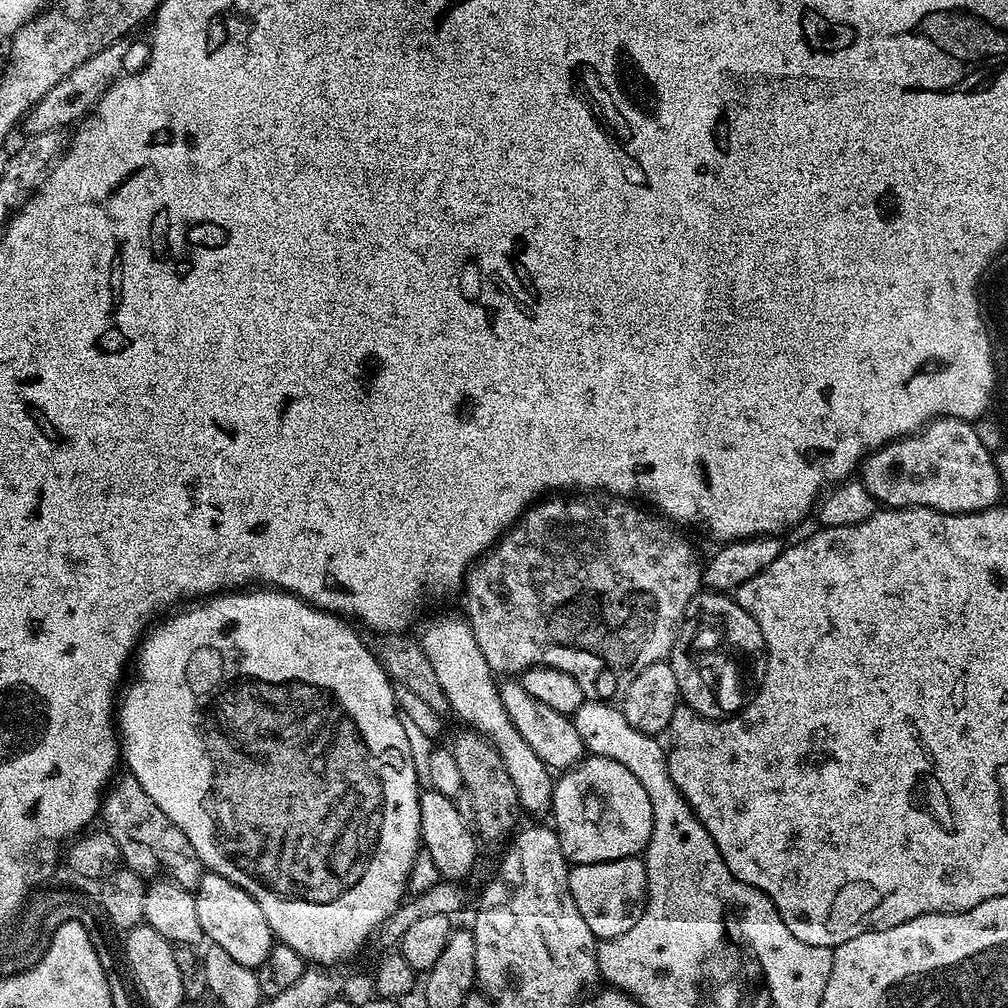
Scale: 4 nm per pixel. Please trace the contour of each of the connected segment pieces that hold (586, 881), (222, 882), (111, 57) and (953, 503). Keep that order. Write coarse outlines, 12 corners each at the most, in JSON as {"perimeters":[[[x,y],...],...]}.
{"perimeters":[[[634,856],[573,864],[570,894],[597,941],[626,934],[648,900]],[[205,871],[198,922],[215,947],[256,970],[274,937],[262,906]],[[123,43],[70,70],[22,121],[28,136],[68,130],[125,71]],[[939,416],[862,464],[881,505],[1001,503],[993,453]]]}

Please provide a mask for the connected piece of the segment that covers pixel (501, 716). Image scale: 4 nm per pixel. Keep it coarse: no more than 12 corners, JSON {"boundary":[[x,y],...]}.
{"boundary":[[467,619],[418,636],[451,715],[498,750],[525,813],[553,773],[514,730]]}

